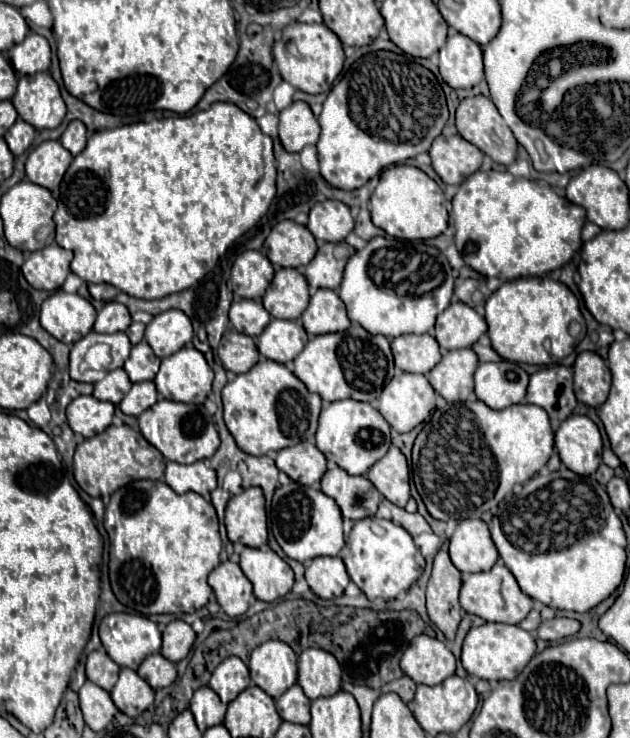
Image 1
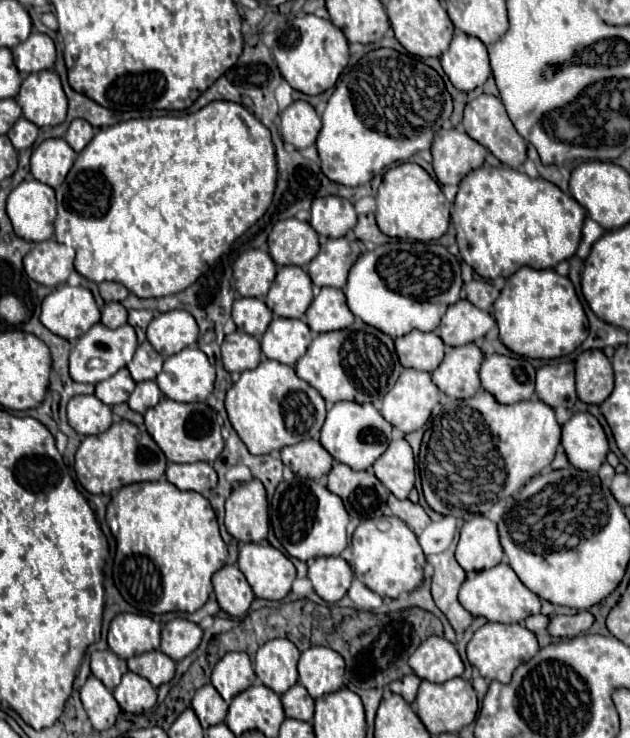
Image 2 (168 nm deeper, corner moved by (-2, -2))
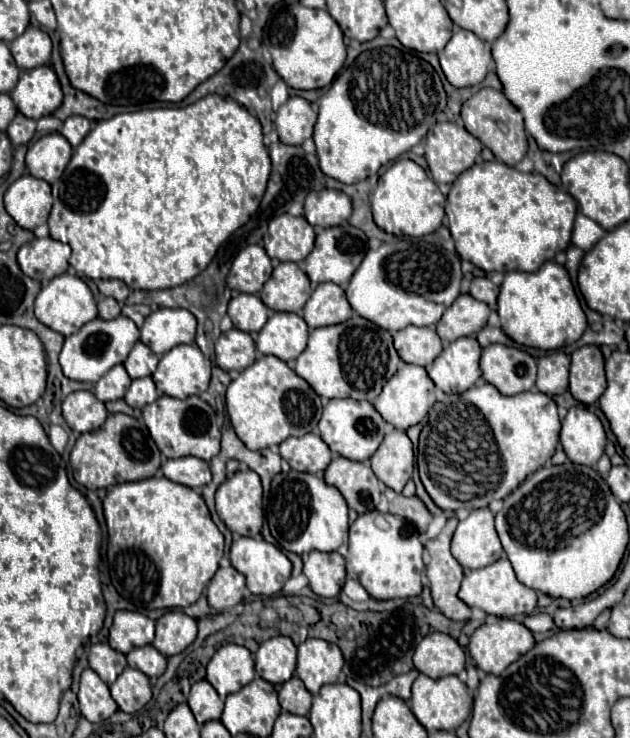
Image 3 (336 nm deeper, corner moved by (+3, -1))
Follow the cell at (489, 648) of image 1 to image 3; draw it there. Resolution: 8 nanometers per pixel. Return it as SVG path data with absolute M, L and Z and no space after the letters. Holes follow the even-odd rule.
M495 620L479 626L469 638L469 652L477 668L499 676L535 644L533 634L517 620Z

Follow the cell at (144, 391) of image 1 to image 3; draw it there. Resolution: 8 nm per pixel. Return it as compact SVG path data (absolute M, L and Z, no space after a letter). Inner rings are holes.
M149 376L133 380L133 384L129 386L129 390L125 394L125 402L133 408L143 408L145 404L155 402L157 398L159 398L159 392L155 388L155 382Z

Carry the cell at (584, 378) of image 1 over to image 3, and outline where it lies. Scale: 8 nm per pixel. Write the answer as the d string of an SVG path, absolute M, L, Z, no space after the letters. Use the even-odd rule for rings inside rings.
M583 346L571 354L569 392L581 404L593 404L605 392L603 354L599 346Z

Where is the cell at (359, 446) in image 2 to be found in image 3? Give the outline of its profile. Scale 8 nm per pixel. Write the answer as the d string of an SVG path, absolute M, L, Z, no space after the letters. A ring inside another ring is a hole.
M329 400L323 416L319 420L319 436L321 440L331 448L331 452L337 452L343 458L357 460L357 462L367 462L375 450L379 448L385 432L385 420L381 414L367 402L367 400Z

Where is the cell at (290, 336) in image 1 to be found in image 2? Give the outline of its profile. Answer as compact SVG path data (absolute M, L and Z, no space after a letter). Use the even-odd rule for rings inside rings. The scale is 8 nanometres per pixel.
M274 317L272 327L262 335L262 353L284 365L294 365L312 343L310 327L302 319Z

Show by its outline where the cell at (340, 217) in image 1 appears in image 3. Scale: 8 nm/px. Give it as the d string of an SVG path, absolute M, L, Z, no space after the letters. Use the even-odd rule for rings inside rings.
M323 188L305 198L305 218L311 226L341 226L351 216L351 198L345 192Z

